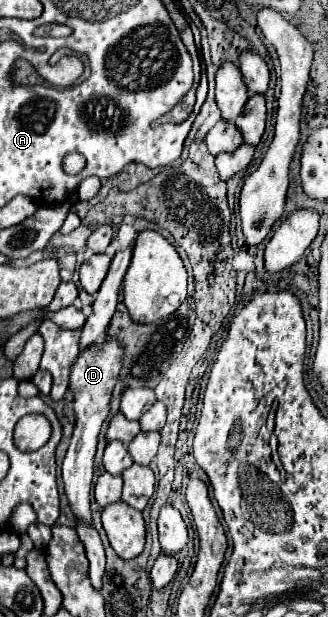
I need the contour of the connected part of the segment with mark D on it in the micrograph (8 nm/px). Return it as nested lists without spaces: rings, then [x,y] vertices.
[[[98,341],[90,347],[90,351],[84,351],[78,355],[76,363],[72,365],[70,373],[70,387],[74,391],[74,411],[76,411],[76,429],[68,447],[68,453],[64,457],[62,465],[62,479],[64,479],[64,491],[68,495],[70,509],[76,517],[76,521],[92,527],[92,513],[90,513],[90,487],[92,487],[92,459],[96,453],[96,441],[102,421],[106,419],[110,411],[110,395],[112,387],[116,383],[116,375],[120,371],[122,361],[122,349],[116,341]]]

